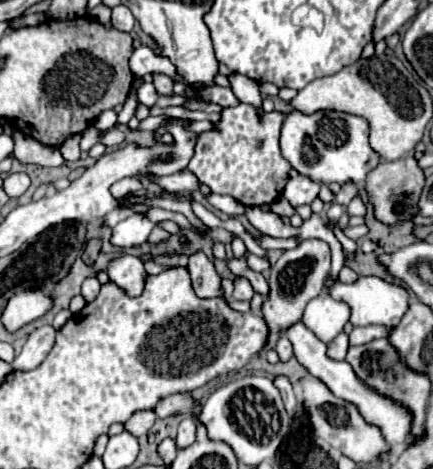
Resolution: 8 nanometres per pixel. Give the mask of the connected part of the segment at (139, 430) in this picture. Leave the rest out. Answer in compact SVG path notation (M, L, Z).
M139 410L135 412L127 422L125 422L125 430L133 436L143 436L149 432L149 428L155 422L155 412L153 410Z

